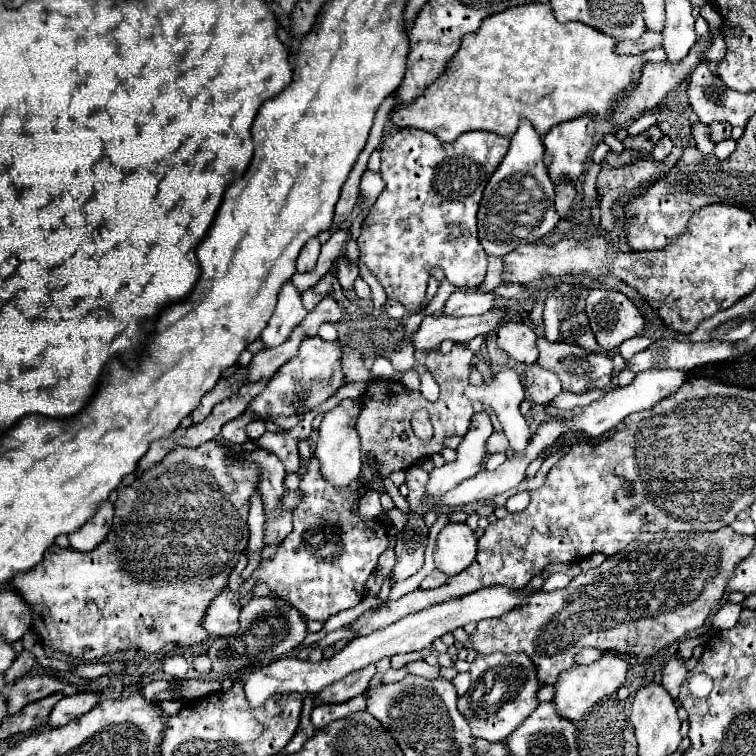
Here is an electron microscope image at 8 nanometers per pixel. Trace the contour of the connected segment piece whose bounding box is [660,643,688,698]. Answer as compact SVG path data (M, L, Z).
M671 644L666 648L665 652L671 656L668 656L668 659L664 662L664 666L662 666L662 682L660 684L664 684L664 688L668 690L668 694L672 698L678 698L680 686L684 684L688 672L684 668L684 664L680 662L681 659L676 644Z

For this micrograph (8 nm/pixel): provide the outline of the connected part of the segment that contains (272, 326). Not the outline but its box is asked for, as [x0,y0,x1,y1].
[262,282,306,346]

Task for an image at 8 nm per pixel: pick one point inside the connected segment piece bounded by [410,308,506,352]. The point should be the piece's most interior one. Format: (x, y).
(433, 331)

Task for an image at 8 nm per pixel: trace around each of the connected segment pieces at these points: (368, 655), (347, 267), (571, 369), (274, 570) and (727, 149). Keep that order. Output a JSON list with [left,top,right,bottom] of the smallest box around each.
[[234,586,532,708],[336,256,358,290],[538,338,612,392],[244,456,388,622],[714,140,736,160]]

